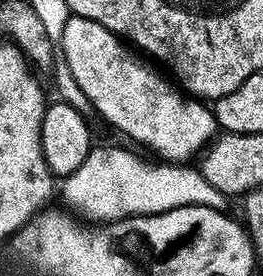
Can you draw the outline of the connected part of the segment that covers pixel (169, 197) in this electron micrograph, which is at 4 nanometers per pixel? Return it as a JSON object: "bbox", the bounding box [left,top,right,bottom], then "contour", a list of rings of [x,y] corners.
{"bbox":[62,144,227,222],"contour":[[[97,144],[87,154],[86,161],[74,173],[65,176],[62,197],[72,197],[72,199],[80,199],[80,201],[100,201],[100,205],[104,207],[104,213],[108,215],[108,222],[127,219],[131,215],[156,215],[158,212],[168,212],[172,208],[190,206],[206,206],[216,210],[227,208],[227,196],[204,181],[202,172],[198,169],[190,165],[167,165],[164,163],[159,165],[160,167],[156,167],[152,163],[146,163],[126,149]]]}

